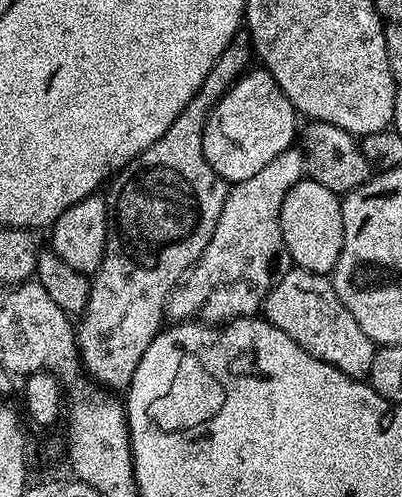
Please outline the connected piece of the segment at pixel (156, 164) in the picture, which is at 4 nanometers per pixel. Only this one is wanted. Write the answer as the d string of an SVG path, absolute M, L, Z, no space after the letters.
M241 29L233 41L225 45L225 53L217 57L213 69L209 69L209 77L201 81L201 89L193 93L193 101L181 109L177 121L173 121L173 125L169 125L169 129L165 129L165 133L161 133L161 137L157 137L157 141L153 141L145 153L141 153L110 180L111 195L106 196L107 248L101 265L91 279L91 296L77 323L79 361L84 372L104 389L119 393L131 386L131 378L133 373L137 373L137 365L141 365L141 357L145 357L145 349L153 345L164 326L171 290L195 266L201 253L205 253L205 245L209 245L209 237L213 237L213 229L217 229L229 187L212 169L209 161L205 161L203 130L217 101L221 101L225 92L252 63L251 35Z

